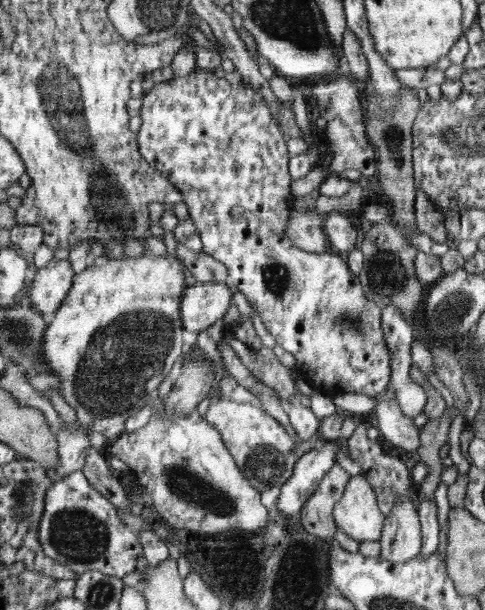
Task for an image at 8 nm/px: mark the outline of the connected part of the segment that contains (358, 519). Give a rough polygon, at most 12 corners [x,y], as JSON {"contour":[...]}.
{"contour":[[350,476],[333,510],[356,542],[380,542],[386,518],[368,478]]}

